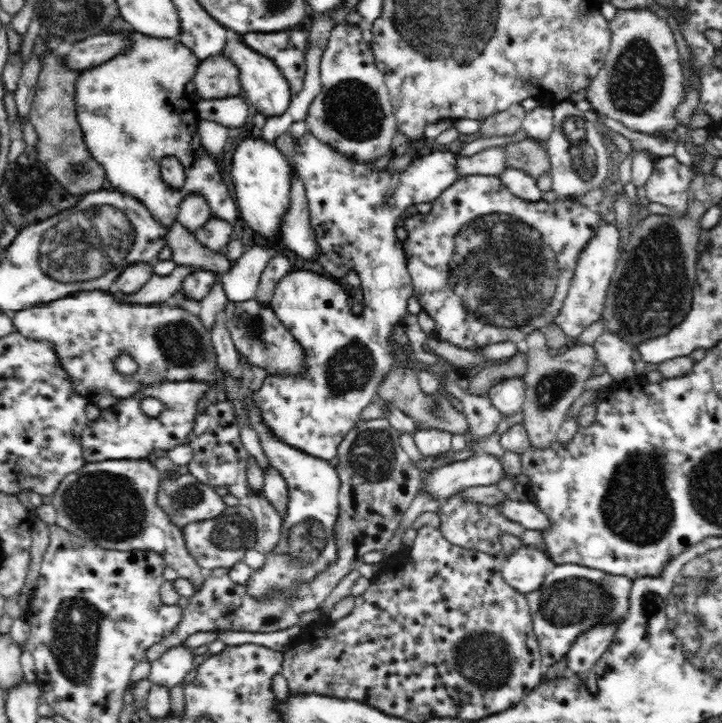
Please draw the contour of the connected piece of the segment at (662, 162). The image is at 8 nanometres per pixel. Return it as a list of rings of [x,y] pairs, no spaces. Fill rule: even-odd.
[[[674,155],[660,157],[655,163],[652,175],[644,184],[646,197],[650,202],[666,206],[674,214],[685,213],[688,206],[689,186],[694,176],[693,169],[681,164]]]

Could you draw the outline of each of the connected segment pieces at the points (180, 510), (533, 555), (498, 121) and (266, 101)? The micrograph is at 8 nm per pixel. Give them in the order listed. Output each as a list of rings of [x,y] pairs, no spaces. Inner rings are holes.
[[[189,472],[177,476],[165,476],[156,493],[156,503],[178,528],[192,521],[216,518],[227,507],[216,488],[200,482]]]
[[[522,545],[509,555],[500,552],[496,557],[505,582],[524,596],[535,592],[544,583],[551,567],[544,551],[528,545]]]
[[[520,103],[514,104],[509,110],[494,114],[482,121],[479,132],[484,138],[514,135],[523,130],[526,114]]]
[[[229,30],[229,39],[220,53],[228,55],[237,66],[240,66],[238,70],[241,79],[242,95],[244,98],[248,98],[248,102],[254,105],[256,111],[267,119],[282,116],[282,114],[288,112],[293,96],[289,82],[274,62],[252,50],[248,45],[242,44],[240,40],[242,40],[240,34]]]

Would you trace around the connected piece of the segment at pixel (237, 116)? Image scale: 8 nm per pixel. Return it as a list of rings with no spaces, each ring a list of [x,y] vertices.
[[[242,95],[201,99],[196,104],[196,108],[198,108],[198,116],[202,120],[212,120],[226,128],[238,128],[238,126],[246,124],[246,120],[248,120],[249,106],[244,103]]]

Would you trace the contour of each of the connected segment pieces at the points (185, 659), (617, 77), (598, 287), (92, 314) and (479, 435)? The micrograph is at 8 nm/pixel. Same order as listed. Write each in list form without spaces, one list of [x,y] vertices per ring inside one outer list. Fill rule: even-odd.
[[[182,645],[170,648],[161,658],[151,662],[147,679],[153,685],[167,686],[171,690],[180,689],[191,677],[193,660],[199,652]]]
[[[650,7],[618,9],[616,16],[609,21],[609,29],[610,48],[604,60],[604,66],[587,88],[586,99],[600,117],[614,119],[632,131],[647,133],[650,137],[672,132],[672,128],[678,126],[678,120],[674,119],[674,114],[677,113],[677,108],[683,102],[686,92],[680,54],[666,17]]]
[[[602,219],[601,225],[594,231],[594,238],[590,238],[590,242],[578,257],[568,294],[554,319],[554,323],[570,339],[576,339],[590,324],[601,319],[611,276],[621,255],[620,246],[621,235],[615,222],[609,223]]]
[[[113,289],[93,290],[15,311],[11,319],[22,336],[50,342],[75,393],[100,410],[158,383],[193,379],[210,388],[225,382],[216,365],[211,332],[198,315],[182,307],[165,303],[124,304],[115,299]],[[118,354],[129,354],[137,362],[137,374],[126,376],[114,369],[114,358]]]
[[[450,372],[443,375],[442,380],[448,395],[454,398],[462,413],[466,415],[466,421],[470,427],[470,430],[466,432],[467,441],[479,442],[490,434],[494,434],[503,416],[492,405],[488,396],[470,394],[465,387],[458,386],[456,377]]]

